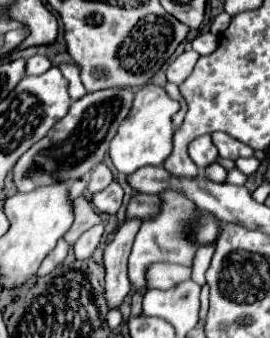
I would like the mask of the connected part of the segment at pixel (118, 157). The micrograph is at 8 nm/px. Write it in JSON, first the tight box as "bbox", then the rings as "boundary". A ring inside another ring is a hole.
{"bbox":[110,85,180,175],"boundary":[[[144,85],[142,89],[138,89],[128,117],[122,121],[116,137],[110,143],[110,159],[114,167],[120,173],[130,175],[132,171],[146,165],[162,165],[172,151],[172,133],[174,133],[172,115],[178,109],[180,109],[178,101],[172,101],[162,87]]]}

